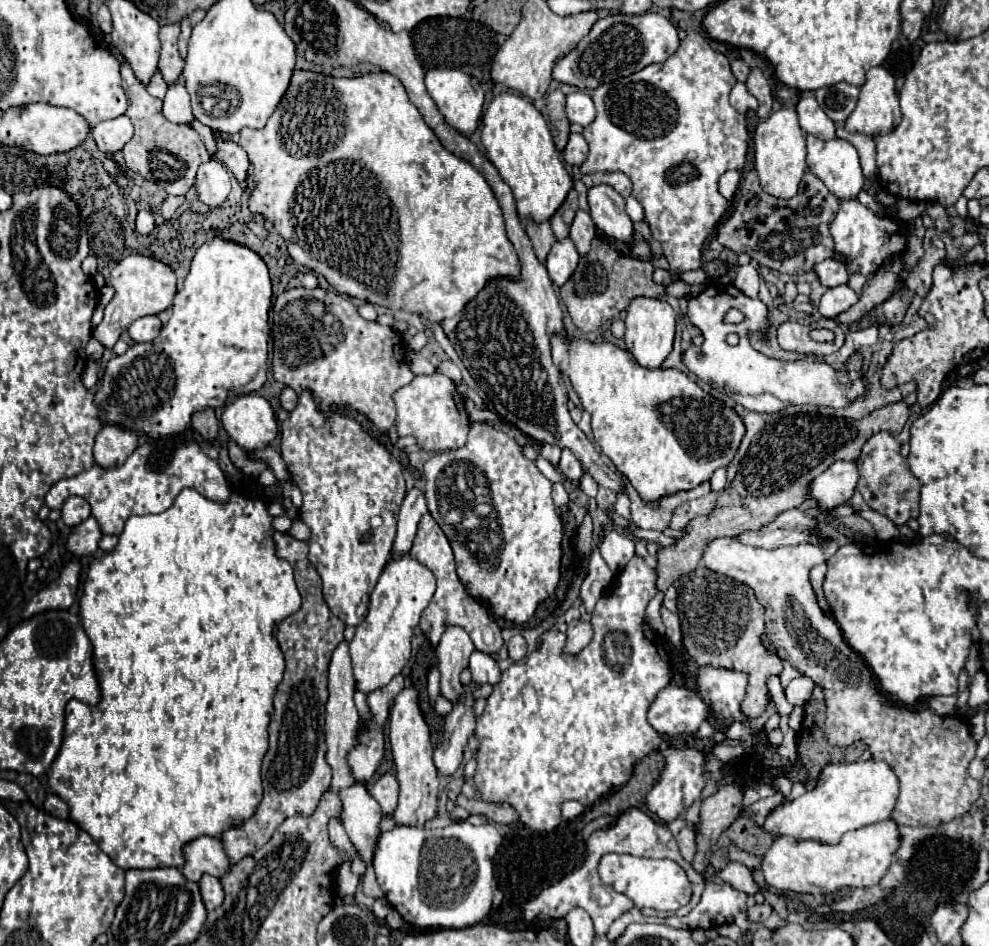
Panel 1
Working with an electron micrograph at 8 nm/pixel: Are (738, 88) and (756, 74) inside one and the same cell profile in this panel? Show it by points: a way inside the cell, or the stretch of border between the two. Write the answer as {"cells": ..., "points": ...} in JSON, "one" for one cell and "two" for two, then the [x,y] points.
{"cells":"two","points":[[745,84],[747,91],[759,102],[756,114]]}

